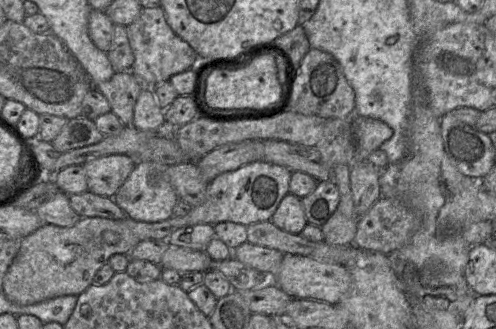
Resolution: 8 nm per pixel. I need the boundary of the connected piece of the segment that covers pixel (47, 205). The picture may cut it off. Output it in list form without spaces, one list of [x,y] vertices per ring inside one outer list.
[[[63,191],[44,201],[35,211],[44,224],[55,224],[60,227],[71,227],[81,219],[71,207],[69,195]]]

